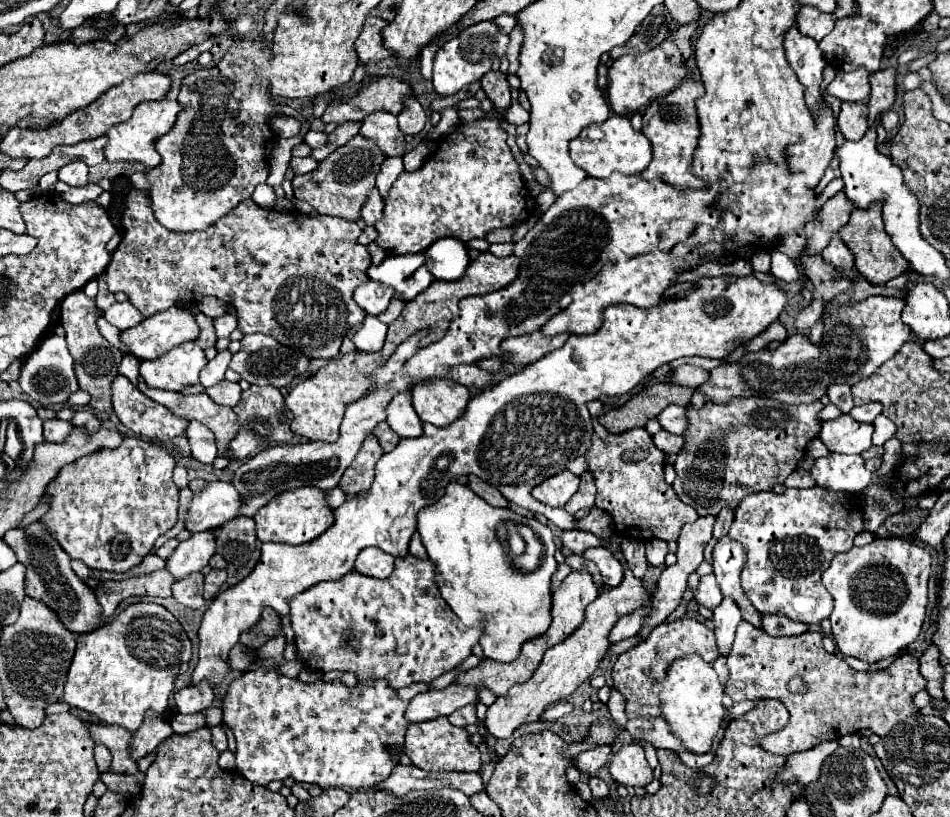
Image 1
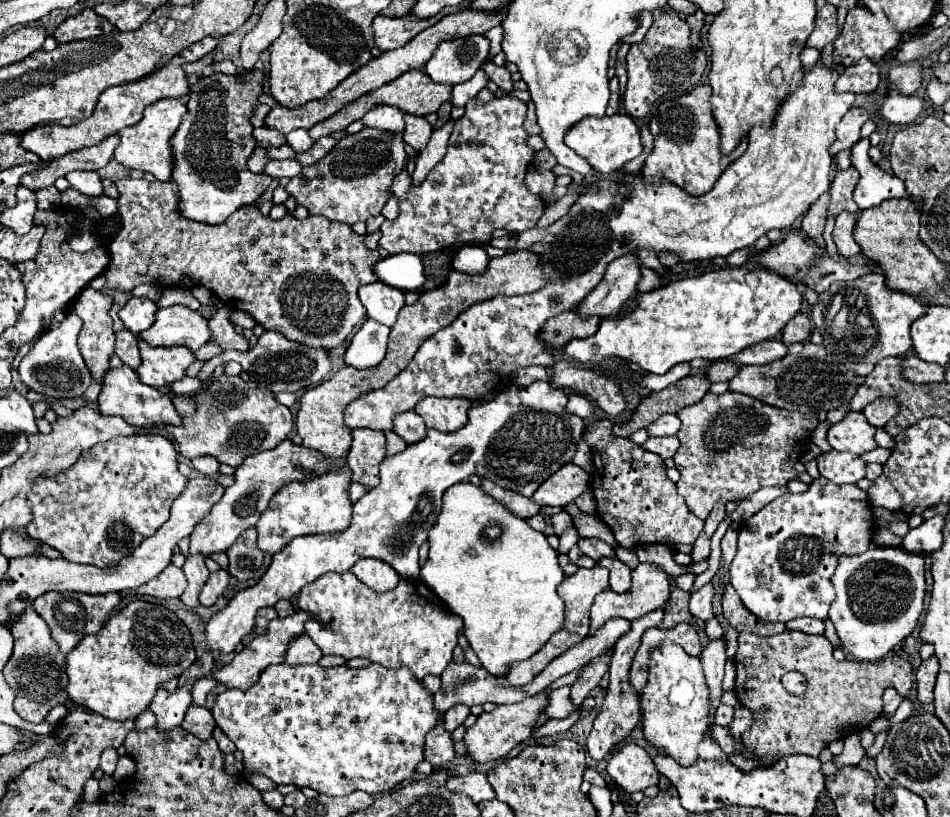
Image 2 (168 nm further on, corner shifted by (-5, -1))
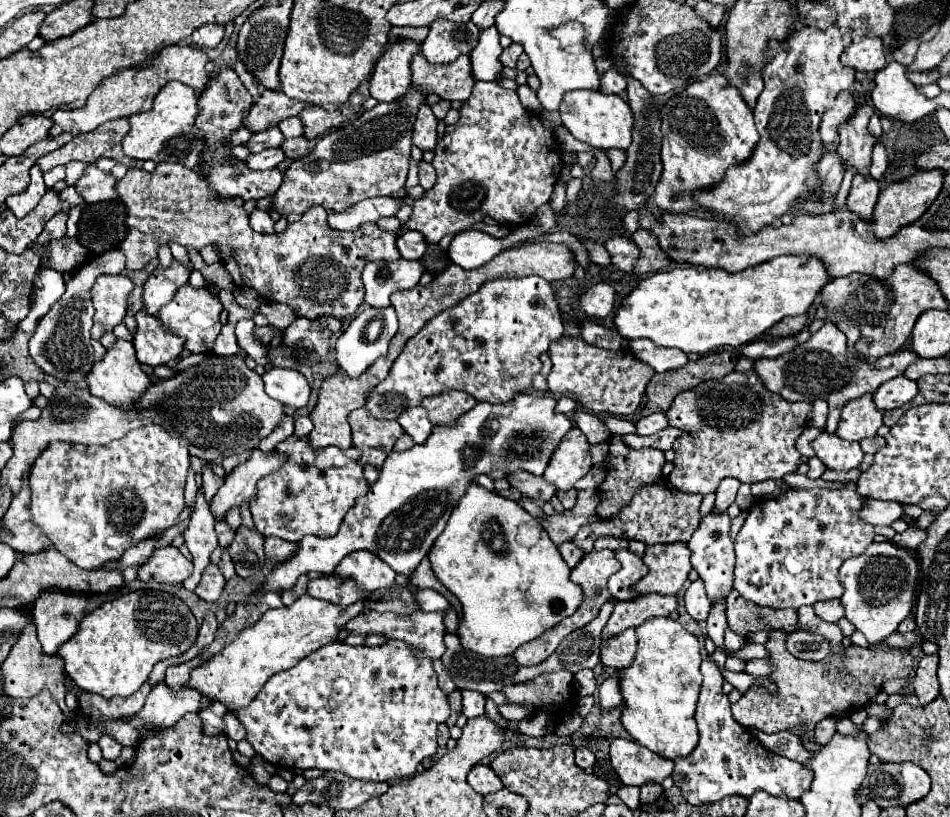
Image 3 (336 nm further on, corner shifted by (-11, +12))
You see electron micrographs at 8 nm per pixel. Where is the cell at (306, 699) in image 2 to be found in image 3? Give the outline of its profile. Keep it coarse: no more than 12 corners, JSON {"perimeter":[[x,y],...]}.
{"perimeter":[[325,645],[235,717],[283,769],[407,779],[449,717],[431,659]]}

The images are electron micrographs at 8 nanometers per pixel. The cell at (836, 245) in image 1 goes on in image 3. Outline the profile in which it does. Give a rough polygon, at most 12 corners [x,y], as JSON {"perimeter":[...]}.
{"perimeter":[[857,173],[847,209],[869,221],[879,181]]}

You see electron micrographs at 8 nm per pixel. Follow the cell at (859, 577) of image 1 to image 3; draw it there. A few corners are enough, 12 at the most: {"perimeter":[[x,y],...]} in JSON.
{"perimeter":[[871,543],[839,569],[845,617],[881,643],[909,615],[919,563]]}

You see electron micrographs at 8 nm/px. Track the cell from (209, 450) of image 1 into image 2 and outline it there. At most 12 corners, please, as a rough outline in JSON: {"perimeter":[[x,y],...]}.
{"perimeter":[[197,456],[191,460],[195,470],[213,476],[219,462],[213,456]]}

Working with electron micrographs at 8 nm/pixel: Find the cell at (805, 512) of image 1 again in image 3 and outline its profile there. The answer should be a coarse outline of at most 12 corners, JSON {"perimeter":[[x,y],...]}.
{"perimeter":[[855,483],[755,501],[735,589],[759,607],[843,595],[873,543]]}

